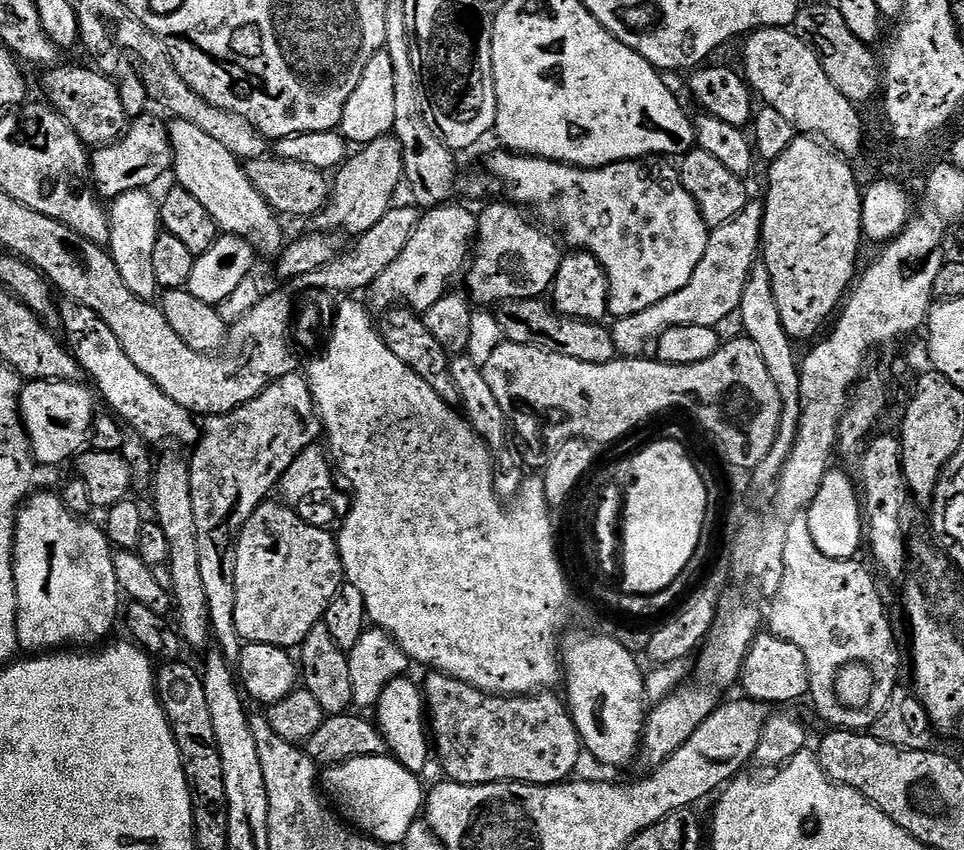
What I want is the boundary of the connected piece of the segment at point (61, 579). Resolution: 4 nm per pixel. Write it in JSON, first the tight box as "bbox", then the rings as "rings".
{"bbox":[12,492,122,654],"rings":[[[38,492],[29,495],[16,513],[12,565],[16,587],[18,645],[23,651],[25,648],[25,653],[44,654],[65,646],[84,646],[87,640],[107,641],[116,624],[116,615],[119,617],[122,612],[122,593],[118,578],[114,578],[113,545],[103,527],[95,528],[91,519],[70,514],[70,510],[62,506],[59,495]]]}

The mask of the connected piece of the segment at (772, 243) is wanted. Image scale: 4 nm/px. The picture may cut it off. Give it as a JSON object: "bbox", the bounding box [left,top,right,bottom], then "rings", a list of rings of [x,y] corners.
{"bbox":[762,134,863,342],"rings":[[[807,134],[793,140],[786,154],[771,161],[769,168],[768,197],[762,200],[762,264],[770,274],[786,334],[793,342],[811,341],[821,335],[820,327],[833,319],[857,275],[856,255],[863,233],[862,188],[845,157]]]}

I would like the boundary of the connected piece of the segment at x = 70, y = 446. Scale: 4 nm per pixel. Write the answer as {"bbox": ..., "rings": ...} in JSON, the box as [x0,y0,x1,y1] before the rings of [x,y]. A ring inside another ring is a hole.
{"bbox":[20,380,98,465],"rings":[[[33,380],[21,387],[20,417],[37,465],[64,464],[89,443],[98,416],[98,400],[91,387],[82,385],[74,380]]]}

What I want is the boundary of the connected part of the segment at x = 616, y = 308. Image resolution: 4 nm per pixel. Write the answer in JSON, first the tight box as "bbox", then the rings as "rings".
{"bbox":[488,151,710,317],"rings":[[[499,151],[489,158],[488,168],[504,187],[508,195],[505,197],[513,204],[531,210],[534,216],[536,211],[535,219],[541,225],[557,228],[552,230],[559,233],[562,240],[564,235],[563,243],[568,243],[569,249],[591,252],[598,258],[608,279],[608,311],[613,317],[638,314],[681,291],[690,282],[706,251],[710,229],[690,194],[686,194],[679,171],[668,165],[671,163],[652,158],[647,162],[623,160],[601,168],[575,168],[572,164],[559,164],[537,156]]]}

